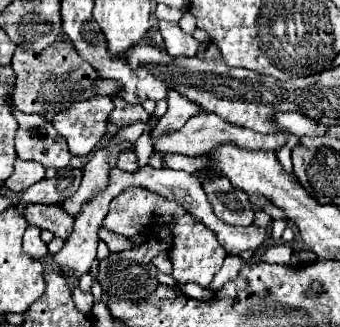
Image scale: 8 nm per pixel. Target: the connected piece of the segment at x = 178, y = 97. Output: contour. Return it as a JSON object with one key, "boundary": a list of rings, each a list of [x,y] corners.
{"boundary":[[[169,89],[167,91],[167,113],[159,119],[159,123],[149,131],[149,137],[155,139],[155,137],[165,137],[169,133],[175,133],[177,129],[181,129],[191,117],[203,113],[203,109],[193,103],[191,99],[183,97],[179,91],[175,89]]]}

